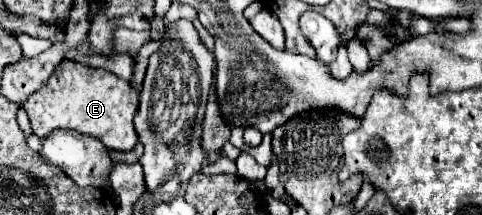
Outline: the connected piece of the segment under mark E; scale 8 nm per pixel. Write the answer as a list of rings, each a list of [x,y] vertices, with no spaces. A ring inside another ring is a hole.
[[[62,60],[52,76],[22,104],[36,136],[48,136],[54,128],[70,128],[100,138],[106,148],[130,150],[138,142],[132,118],[138,110],[138,92],[116,74],[82,62]]]

